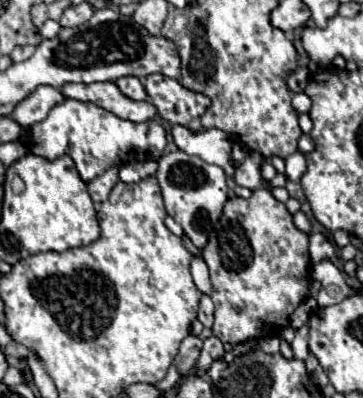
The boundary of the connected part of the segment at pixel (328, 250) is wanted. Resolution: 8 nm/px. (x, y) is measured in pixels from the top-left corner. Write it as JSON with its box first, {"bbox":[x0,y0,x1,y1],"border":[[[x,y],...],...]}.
{"bbox":[309,234,335,262],"border":[[[311,234],[309,236],[309,256],[313,262],[329,260],[333,254],[335,254],[335,248],[323,234]]]}

